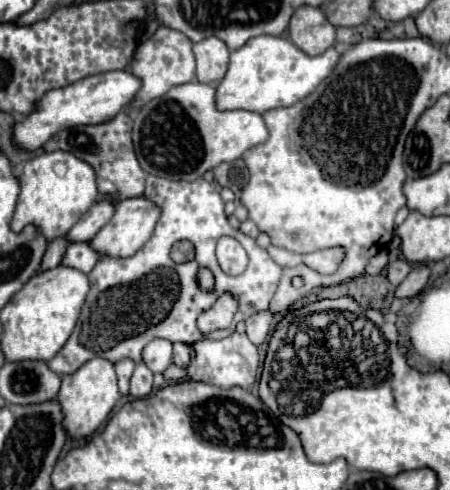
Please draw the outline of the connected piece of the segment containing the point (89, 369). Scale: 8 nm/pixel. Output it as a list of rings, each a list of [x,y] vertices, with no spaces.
[[[92,358],[84,366],[80,366],[74,374],[68,374],[62,378],[62,388],[56,398],[62,408],[62,428],[66,432],[66,438],[80,440],[92,436],[110,416],[114,404],[120,400],[118,384],[116,384],[116,372],[114,364],[102,358]]]

